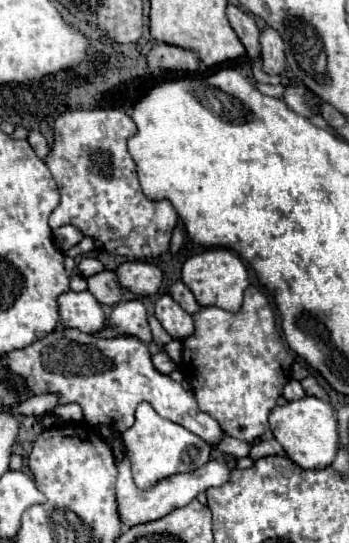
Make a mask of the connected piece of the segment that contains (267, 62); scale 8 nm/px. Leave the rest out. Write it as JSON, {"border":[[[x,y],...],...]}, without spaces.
{"border":[[[266,27],[260,35],[260,61],[262,61],[262,71],[268,75],[280,75],[284,71],[286,59],[284,59],[284,41],[278,35],[278,31]]]}

